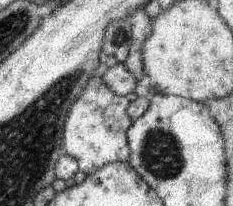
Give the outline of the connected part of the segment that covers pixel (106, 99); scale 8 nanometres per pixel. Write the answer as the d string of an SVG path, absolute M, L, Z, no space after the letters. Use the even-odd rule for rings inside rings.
M91 76L83 94L71 106L63 127L63 146L67 155L75 158L77 170L91 176L107 164L128 162L130 152L127 130L134 121L127 116L129 103L127 97L111 92L101 77Z

